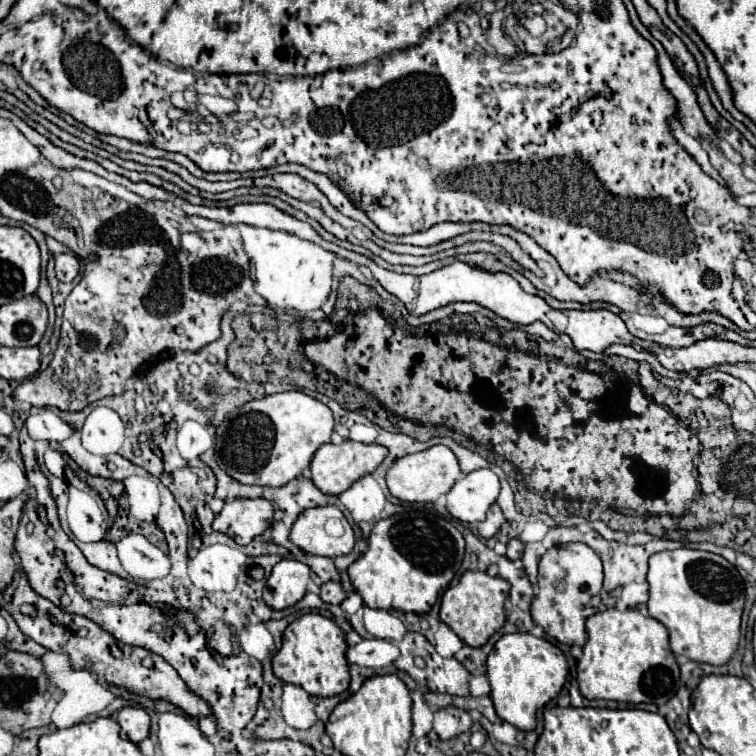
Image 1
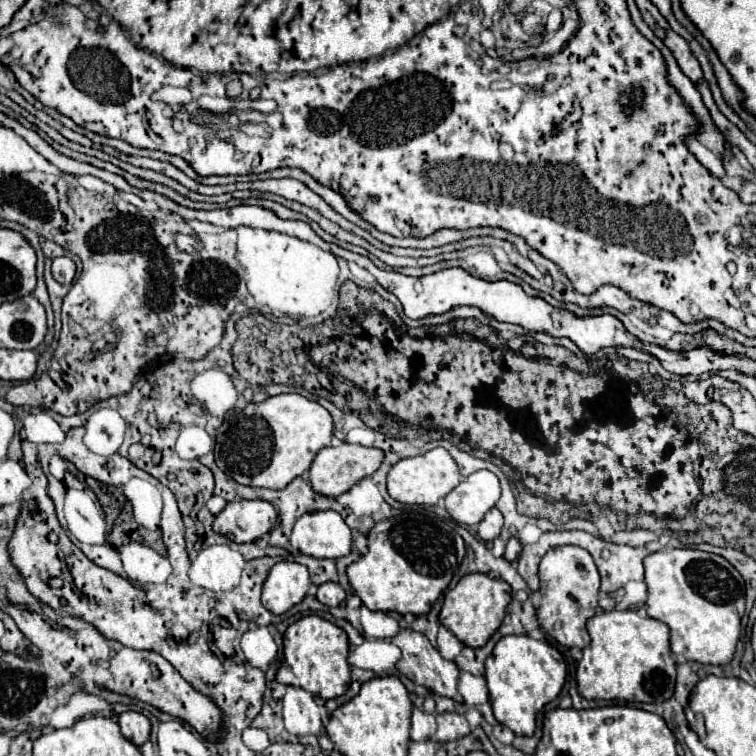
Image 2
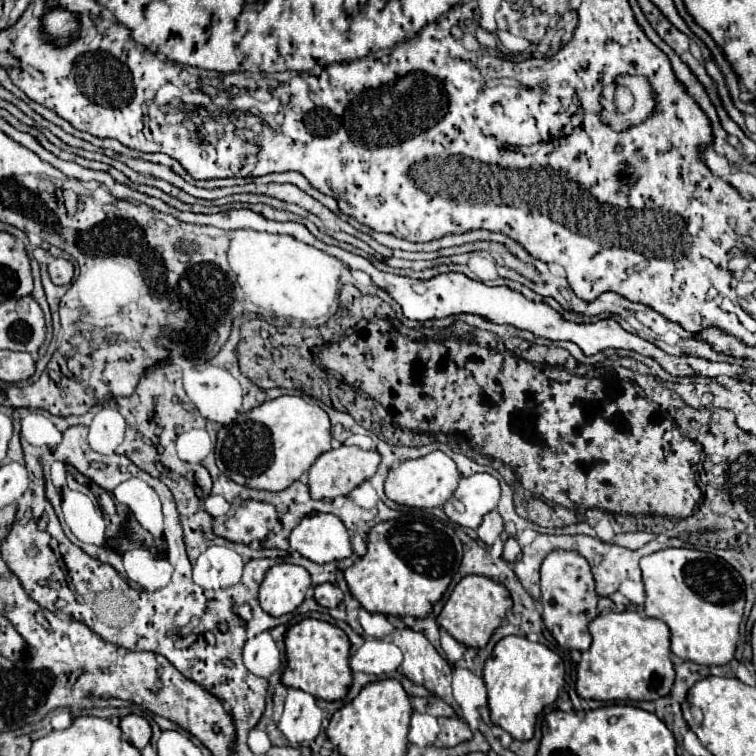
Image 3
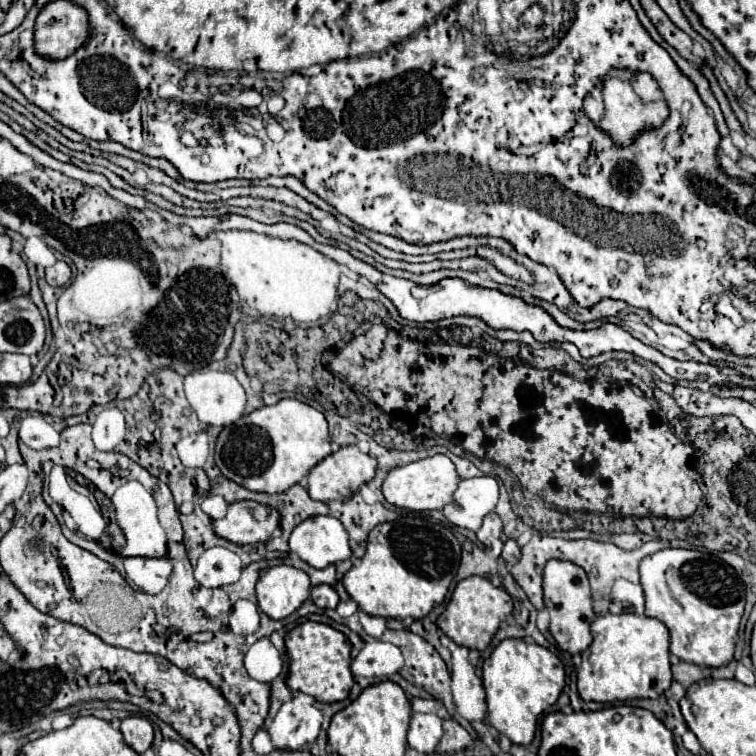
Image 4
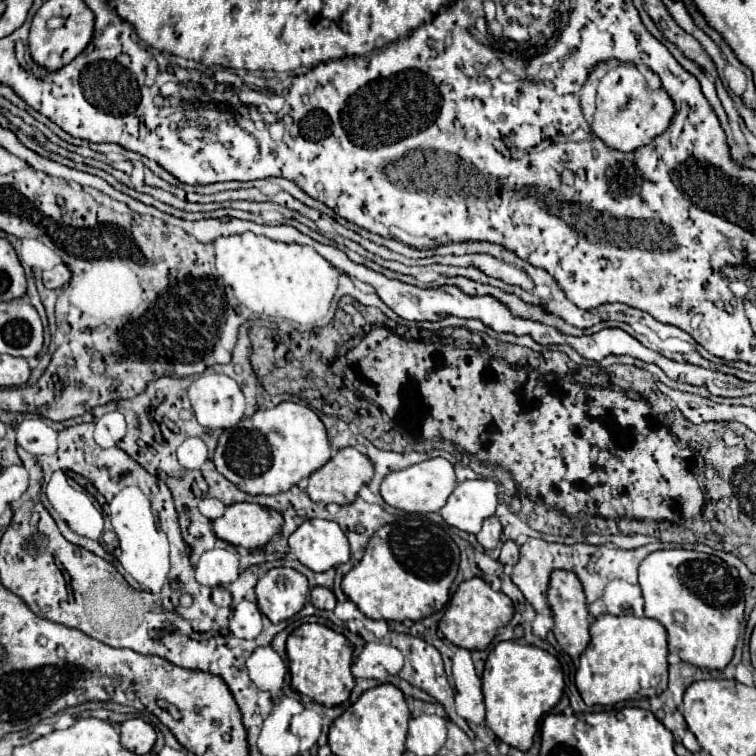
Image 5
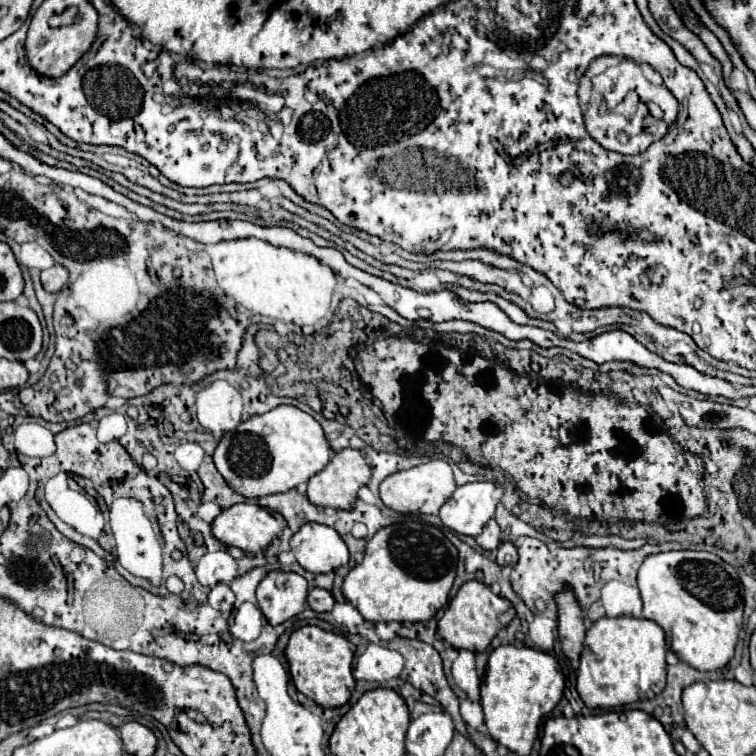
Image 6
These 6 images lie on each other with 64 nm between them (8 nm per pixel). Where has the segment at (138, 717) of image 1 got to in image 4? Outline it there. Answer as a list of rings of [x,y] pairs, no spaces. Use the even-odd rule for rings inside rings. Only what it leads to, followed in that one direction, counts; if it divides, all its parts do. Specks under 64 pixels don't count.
[[[128,716],[126,720],[122,720],[122,728],[120,730],[122,730],[124,742],[130,748],[134,748],[138,754],[148,750],[152,740],[154,740],[154,730],[152,730],[150,722],[140,718],[140,716]]]

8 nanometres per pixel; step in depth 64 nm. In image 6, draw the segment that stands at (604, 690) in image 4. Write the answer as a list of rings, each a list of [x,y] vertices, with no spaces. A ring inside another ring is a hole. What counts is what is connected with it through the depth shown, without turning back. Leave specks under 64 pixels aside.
[[[604,616],[586,632],[576,690],[588,708],[616,709],[640,698],[658,696],[666,686],[666,638],[654,620]]]

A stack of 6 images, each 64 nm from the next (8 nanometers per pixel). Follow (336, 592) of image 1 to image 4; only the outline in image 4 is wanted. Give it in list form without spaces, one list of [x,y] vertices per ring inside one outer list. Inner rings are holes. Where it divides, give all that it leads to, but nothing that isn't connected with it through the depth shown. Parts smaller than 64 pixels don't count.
[[[320,584],[312,588],[312,600],[318,608],[336,608],[338,606],[338,594],[334,590],[334,586],[328,584]]]

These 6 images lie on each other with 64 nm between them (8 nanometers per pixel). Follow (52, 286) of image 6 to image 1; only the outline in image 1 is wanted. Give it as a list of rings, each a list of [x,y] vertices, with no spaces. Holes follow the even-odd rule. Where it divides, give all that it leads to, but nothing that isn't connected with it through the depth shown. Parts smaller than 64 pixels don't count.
[[[74,254],[56,256],[56,276],[60,282],[74,282],[78,272],[80,272],[80,262]]]

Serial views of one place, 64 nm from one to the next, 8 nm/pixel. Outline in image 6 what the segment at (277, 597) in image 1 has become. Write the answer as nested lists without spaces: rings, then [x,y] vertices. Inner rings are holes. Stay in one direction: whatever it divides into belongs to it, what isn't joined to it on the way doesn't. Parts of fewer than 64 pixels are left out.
[[[272,570],[256,588],[258,608],[272,626],[300,614],[308,604],[308,582],[296,572]]]

